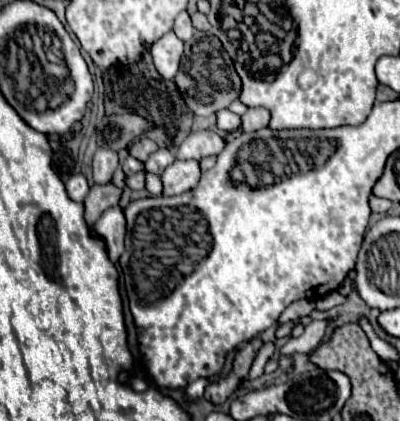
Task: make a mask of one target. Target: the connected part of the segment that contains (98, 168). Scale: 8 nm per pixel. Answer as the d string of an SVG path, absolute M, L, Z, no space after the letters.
M97 148L95 158L93 158L93 178L97 184L105 184L111 180L115 168L119 166L117 162L117 152L109 148Z

